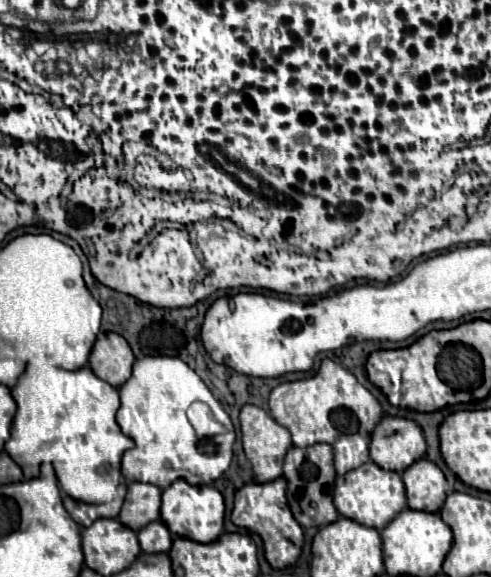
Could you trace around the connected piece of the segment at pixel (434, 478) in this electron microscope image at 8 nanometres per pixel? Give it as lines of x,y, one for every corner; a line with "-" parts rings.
418,459
418,463
410,465
402,473
402,479
406,483
410,509
430,513
442,509
446,499
446,477
436,463
428,459

